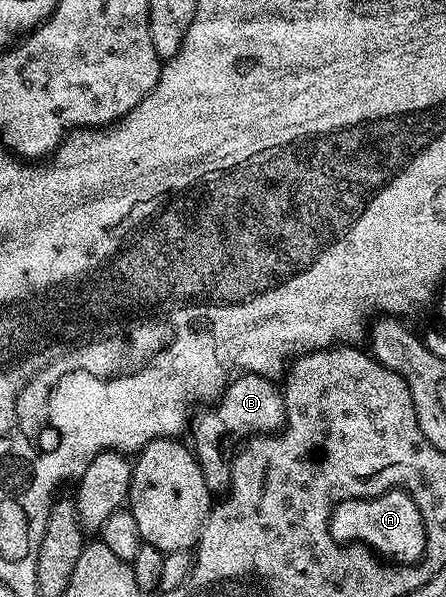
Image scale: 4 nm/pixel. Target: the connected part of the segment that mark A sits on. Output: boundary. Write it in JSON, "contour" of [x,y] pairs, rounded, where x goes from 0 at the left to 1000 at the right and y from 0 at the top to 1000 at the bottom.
{"contour":[[[892,819],[821,836],[774,834],[749,844],[735,873],[740,896],[767,910],[812,910],[883,943],[933,943],[957,918],[948,863],[913,824]]]}

